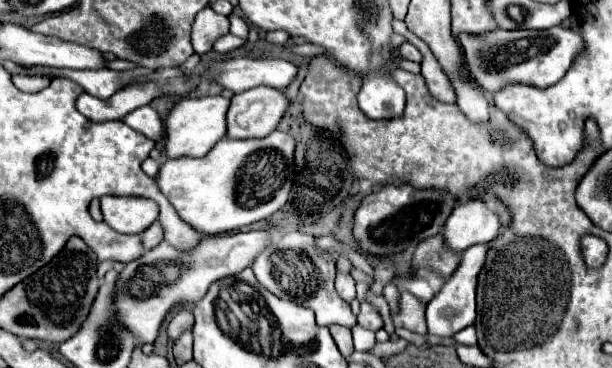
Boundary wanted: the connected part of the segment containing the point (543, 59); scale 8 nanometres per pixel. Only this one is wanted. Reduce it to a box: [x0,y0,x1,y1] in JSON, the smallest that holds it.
[460,26,584,92]

